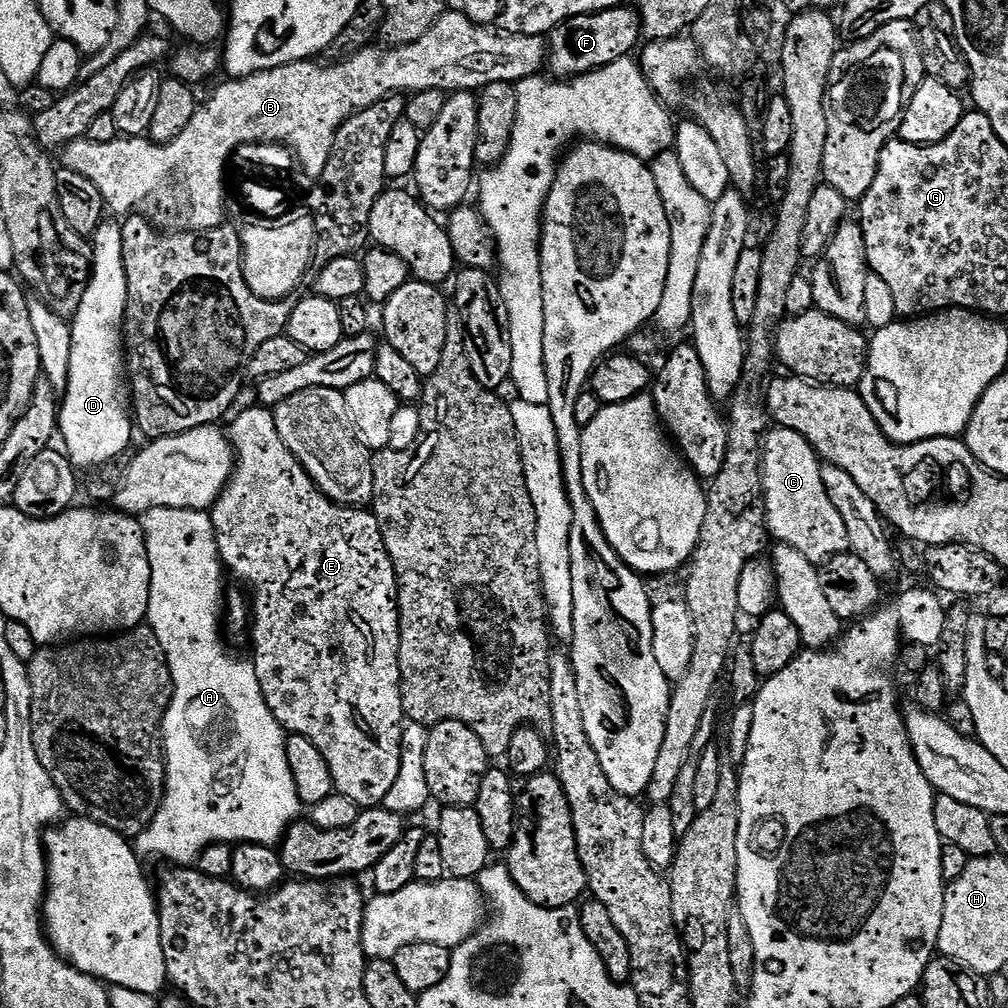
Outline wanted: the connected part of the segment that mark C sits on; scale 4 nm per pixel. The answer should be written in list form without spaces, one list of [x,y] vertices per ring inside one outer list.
[[[773,427],[764,438],[764,515],[773,541],[794,546],[811,564],[820,566],[832,556],[849,551],[846,522],[834,510],[826,486],[822,486],[821,459],[815,448],[789,428]]]

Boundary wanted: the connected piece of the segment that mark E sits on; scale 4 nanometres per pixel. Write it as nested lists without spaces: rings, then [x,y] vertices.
[[[263,406],[255,407],[248,408],[245,412],[237,411],[231,417],[232,429],[229,427],[226,435],[232,441],[232,450],[236,455],[234,471],[228,487],[212,505],[210,515],[223,567],[227,571],[229,568],[242,583],[253,584],[252,592],[256,595],[256,604],[254,600],[254,619],[250,624],[250,637],[252,636],[252,652],[256,655],[254,663],[258,682],[262,686],[266,706],[270,706],[274,718],[285,733],[310,738],[310,742],[318,746],[322,758],[326,758],[326,766],[330,766],[333,789],[339,795],[350,798],[350,802],[357,804],[361,810],[379,808],[383,805],[386,794],[390,794],[390,786],[398,782],[402,734],[406,723],[400,693],[400,607],[396,605],[396,571],[384,545],[382,530],[376,521],[375,512],[363,507],[349,508],[346,504],[334,503],[314,483],[308,471],[298,462],[298,458],[294,458],[286,442],[282,442],[275,415]]]

